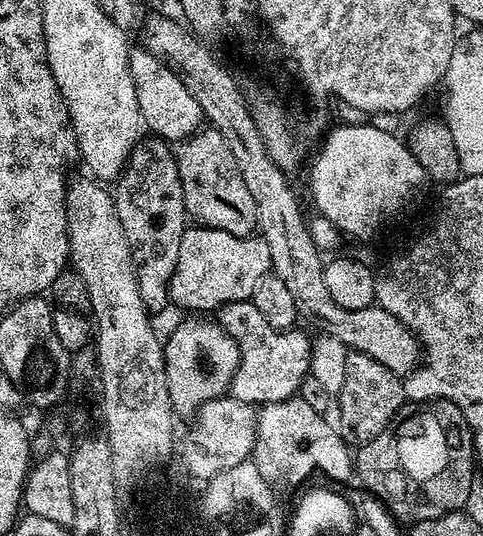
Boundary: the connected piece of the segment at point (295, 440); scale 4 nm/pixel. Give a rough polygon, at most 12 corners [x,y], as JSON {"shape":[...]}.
{"shape":[[302,395],[261,406],[252,462],[271,486],[356,473]]}

